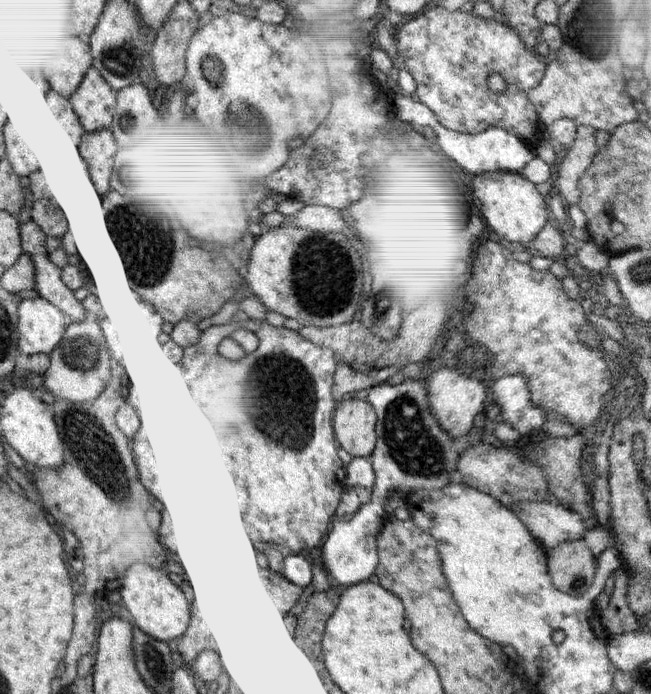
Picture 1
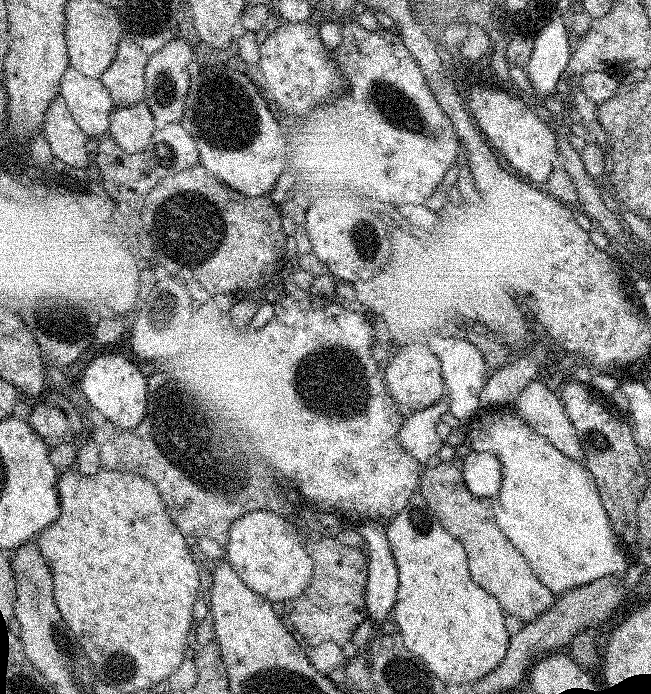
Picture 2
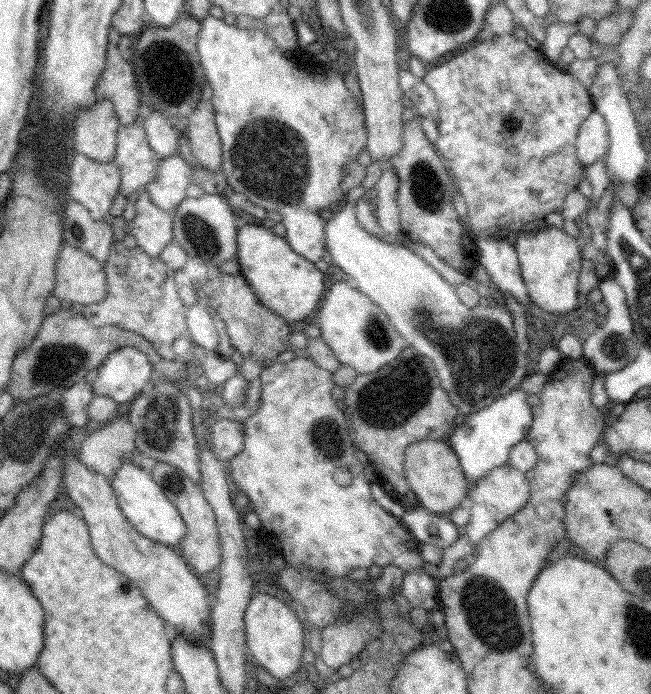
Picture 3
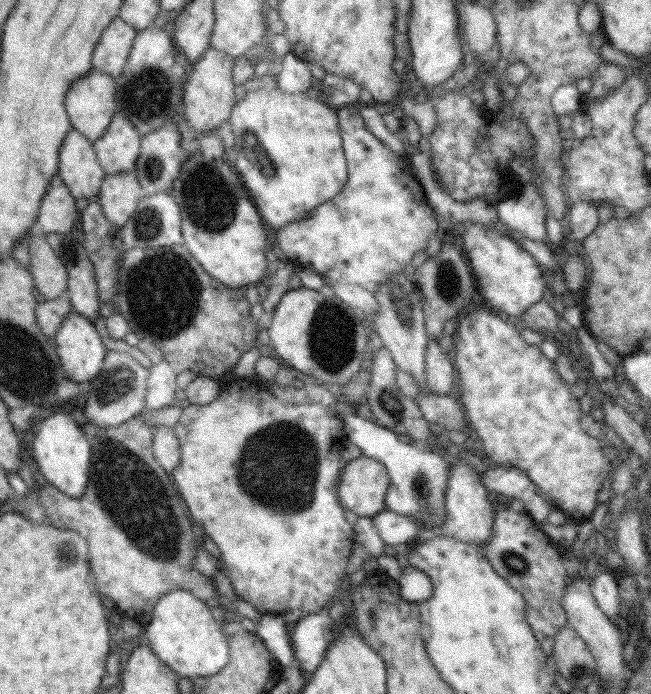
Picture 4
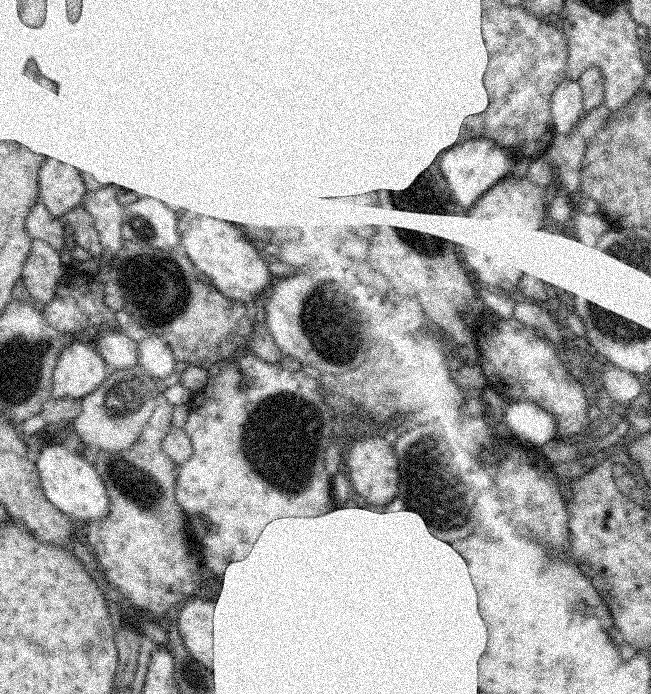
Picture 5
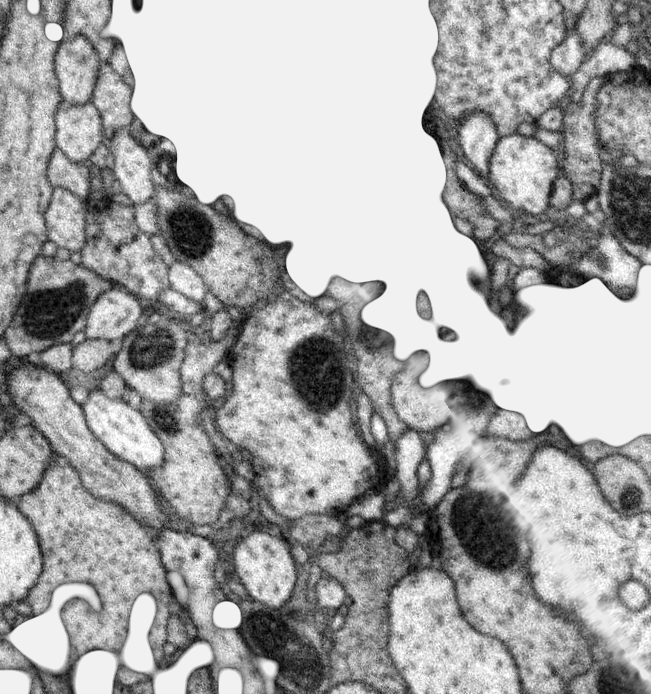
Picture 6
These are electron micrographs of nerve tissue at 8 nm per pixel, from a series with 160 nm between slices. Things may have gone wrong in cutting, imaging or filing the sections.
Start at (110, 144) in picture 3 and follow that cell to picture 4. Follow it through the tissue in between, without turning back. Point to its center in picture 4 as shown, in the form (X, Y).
(92, 103)

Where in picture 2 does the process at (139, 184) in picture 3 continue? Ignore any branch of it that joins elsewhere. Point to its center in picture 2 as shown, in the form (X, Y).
(124, 81)

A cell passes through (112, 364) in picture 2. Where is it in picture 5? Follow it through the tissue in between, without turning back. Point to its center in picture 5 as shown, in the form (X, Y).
(71, 484)

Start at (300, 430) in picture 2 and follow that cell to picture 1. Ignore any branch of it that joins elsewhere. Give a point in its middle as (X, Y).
(272, 427)

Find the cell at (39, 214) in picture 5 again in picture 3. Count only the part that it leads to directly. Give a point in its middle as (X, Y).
(82, 232)

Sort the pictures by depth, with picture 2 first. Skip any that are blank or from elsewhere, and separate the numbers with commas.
2, 4, 1, 5, 6, 3

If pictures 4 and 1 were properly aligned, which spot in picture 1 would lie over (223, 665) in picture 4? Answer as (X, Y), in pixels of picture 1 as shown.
(184, 625)

